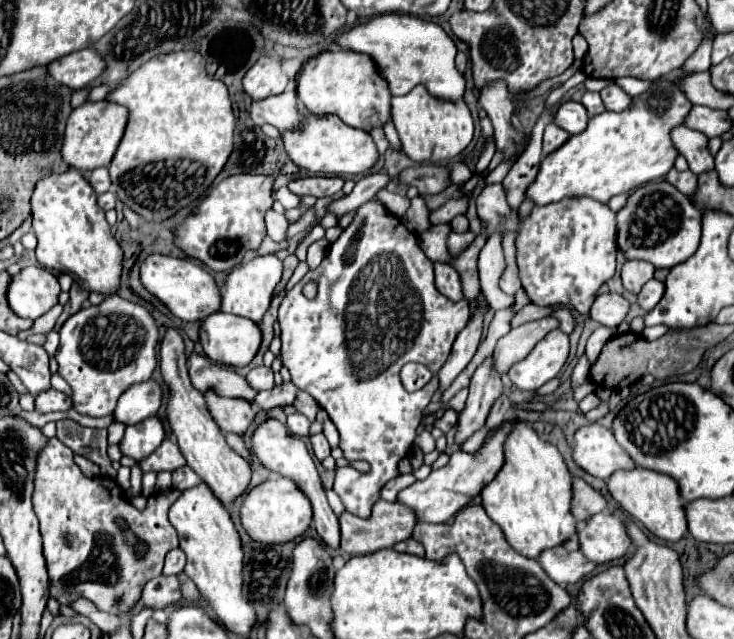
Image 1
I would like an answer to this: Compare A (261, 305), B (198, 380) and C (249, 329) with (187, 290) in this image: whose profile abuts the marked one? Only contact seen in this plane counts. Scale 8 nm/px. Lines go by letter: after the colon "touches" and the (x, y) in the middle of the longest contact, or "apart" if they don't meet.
A: touches (220, 299)
B: apart
C: touches (209, 314)

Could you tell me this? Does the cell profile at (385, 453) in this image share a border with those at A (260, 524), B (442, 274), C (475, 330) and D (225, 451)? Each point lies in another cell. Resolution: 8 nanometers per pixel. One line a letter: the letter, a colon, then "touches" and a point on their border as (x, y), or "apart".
A: apart
B: touches (439, 290)
C: touches (450, 351)
D: apart

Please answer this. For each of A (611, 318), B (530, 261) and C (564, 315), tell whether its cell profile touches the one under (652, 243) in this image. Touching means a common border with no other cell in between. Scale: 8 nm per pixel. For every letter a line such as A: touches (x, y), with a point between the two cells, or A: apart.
A: apart
B: touches (616, 232)
C: apart

